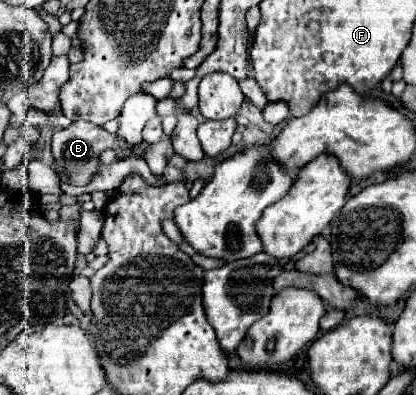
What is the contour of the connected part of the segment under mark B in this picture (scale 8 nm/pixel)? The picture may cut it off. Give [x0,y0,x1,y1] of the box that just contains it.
[52,120,116,186]

